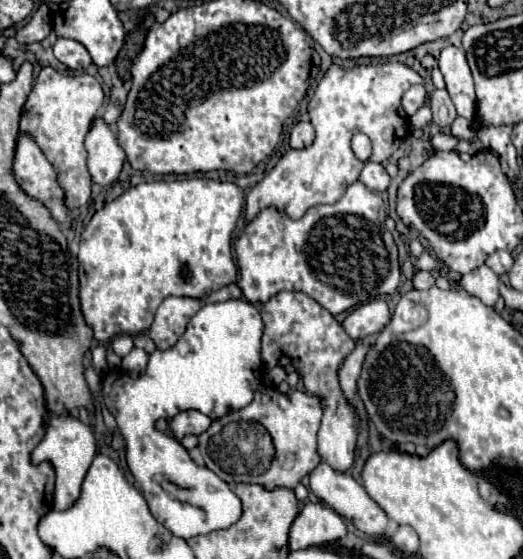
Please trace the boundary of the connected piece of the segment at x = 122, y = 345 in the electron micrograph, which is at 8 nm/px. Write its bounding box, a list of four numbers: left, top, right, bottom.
[111,334,133,356]

